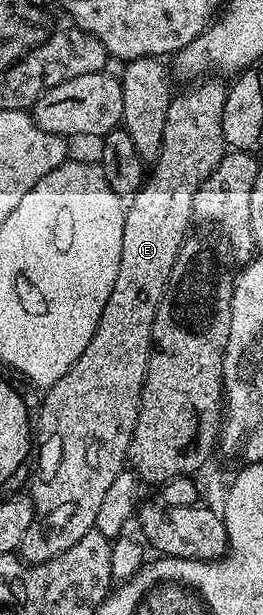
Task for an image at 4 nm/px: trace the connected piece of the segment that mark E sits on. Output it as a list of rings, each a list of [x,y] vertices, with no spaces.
[[[208,77],[203,81],[193,82],[191,85],[185,86],[188,88],[181,95],[179,93],[173,94],[172,102],[169,103],[168,112],[166,113],[166,129],[162,133],[162,149],[158,153],[156,160],[151,164],[144,184],[130,196],[126,203],[124,228],[122,229],[122,257],[118,261],[118,277],[114,277],[114,289],[110,289],[110,297],[106,301],[106,309],[102,309],[102,317],[94,329],[94,337],[90,337],[90,345],[86,345],[82,357],[78,357],[78,361],[74,361],[74,365],[70,365],[68,372],[52,387],[43,392],[44,404],[40,407],[40,423],[38,419],[38,446],[34,451],[34,459],[36,455],[36,476],[33,477],[32,488],[30,488],[36,516],[33,517],[30,529],[27,529],[26,535],[22,537],[18,548],[20,558],[29,565],[45,563],[62,553],[66,553],[70,549],[70,545],[82,541],[82,537],[86,537],[86,533],[93,531],[98,517],[98,509],[102,505],[106,492],[110,490],[110,484],[113,483],[114,477],[118,477],[120,471],[125,470],[128,446],[132,440],[134,425],[138,421],[138,409],[140,408],[140,398],[144,388],[144,378],[148,372],[148,359],[152,356],[154,350],[152,341],[154,317],[158,313],[158,305],[162,301],[164,290],[168,287],[168,278],[174,269],[174,261],[184,247],[184,240],[189,238],[190,231],[188,231],[188,226],[192,223],[192,214],[197,210],[194,205],[194,197],[198,193],[200,186],[210,177],[210,173],[214,173],[214,169],[220,164],[222,157],[226,153],[224,134],[222,133],[222,109],[228,96],[228,87],[225,84],[220,84],[216,79],[219,78]]]

